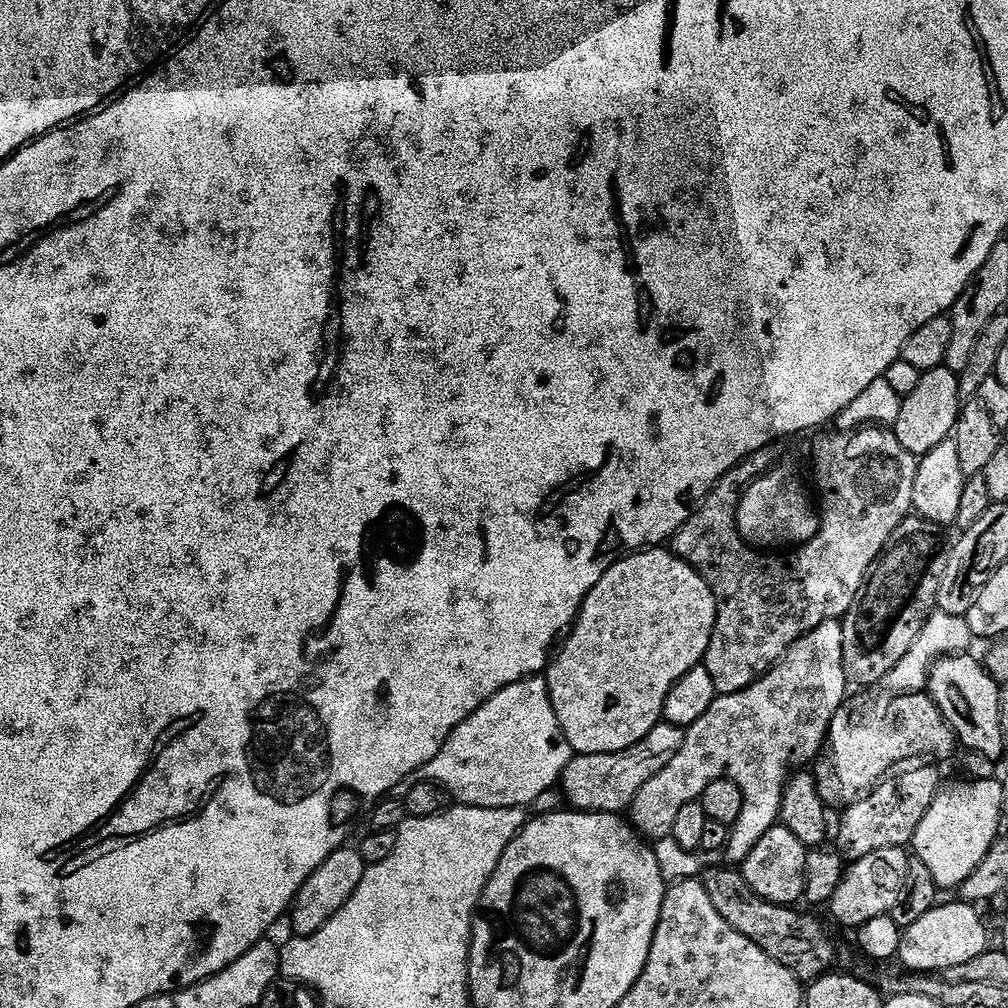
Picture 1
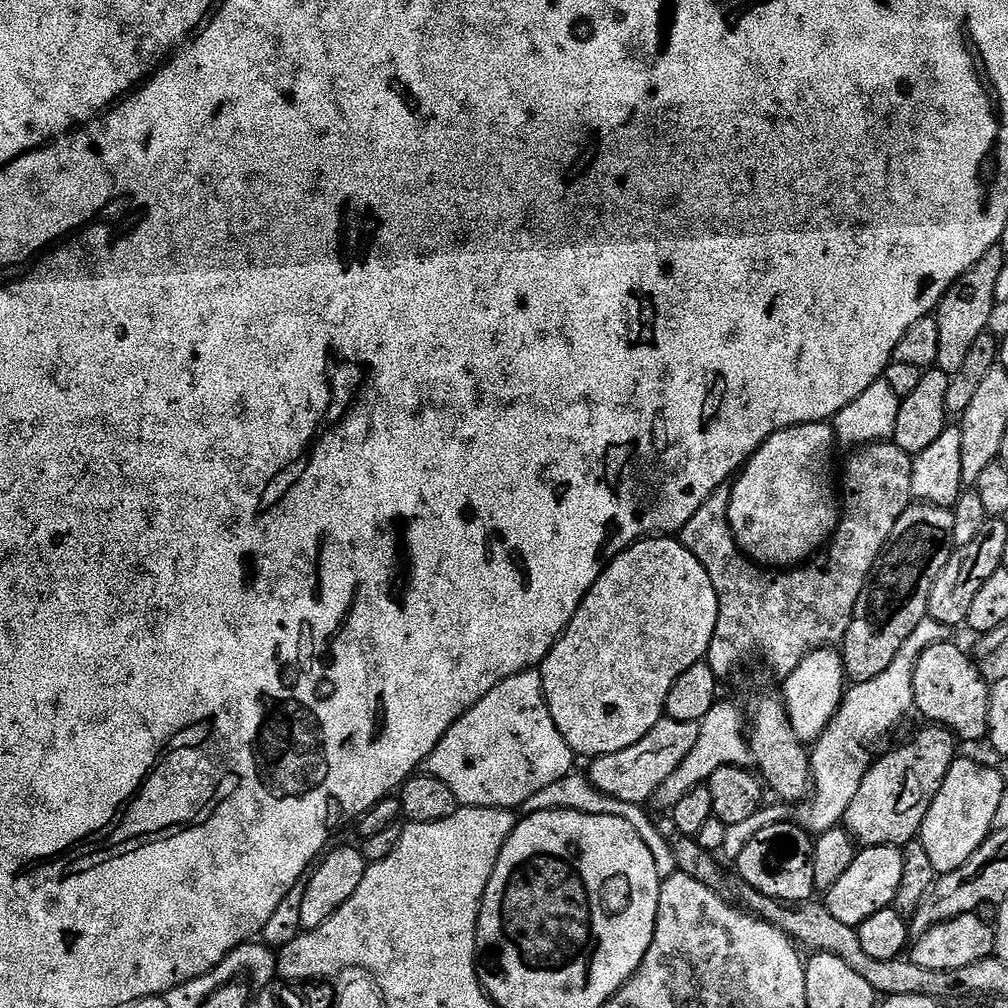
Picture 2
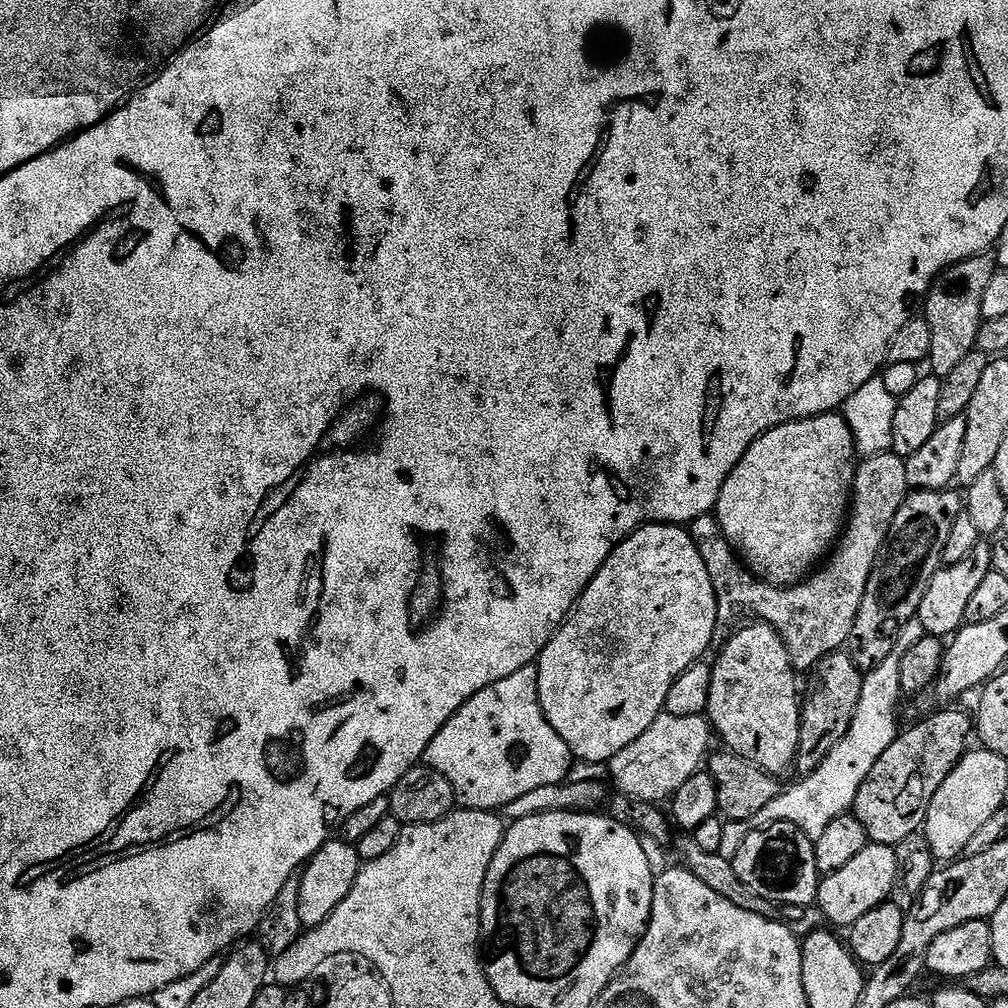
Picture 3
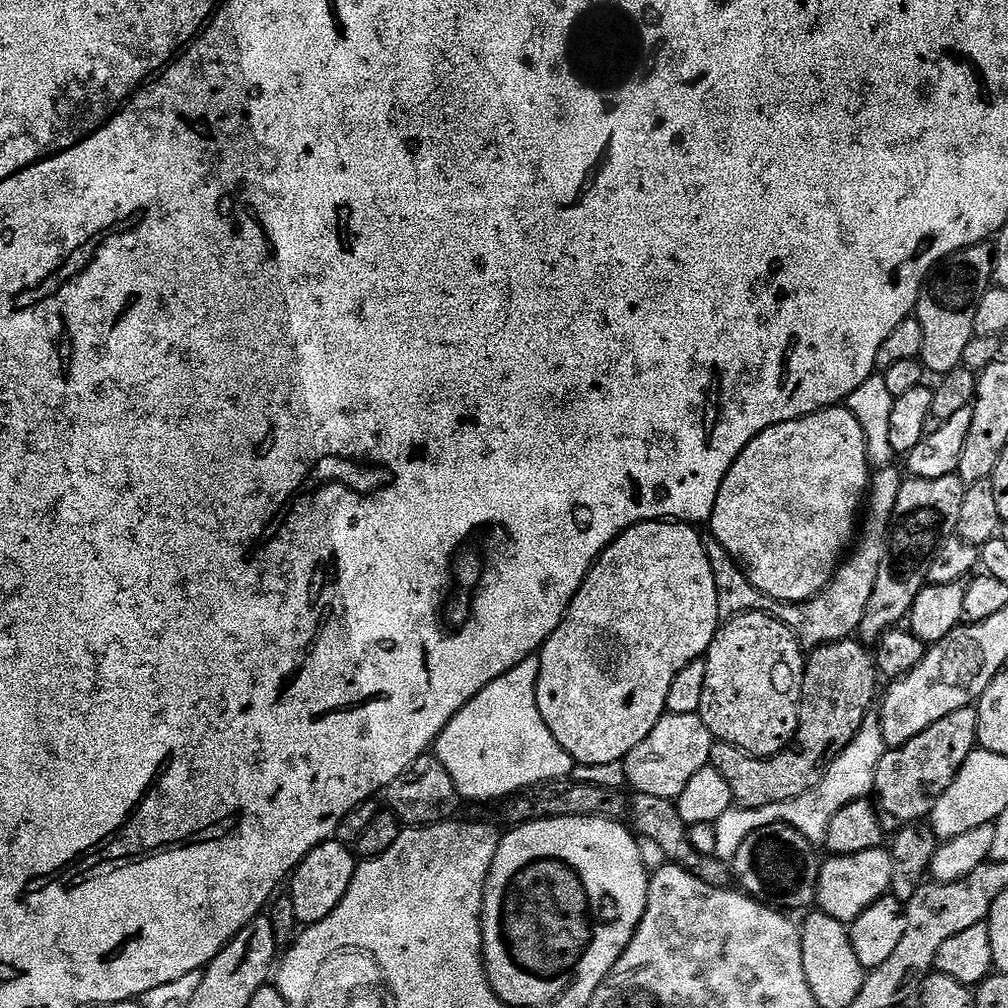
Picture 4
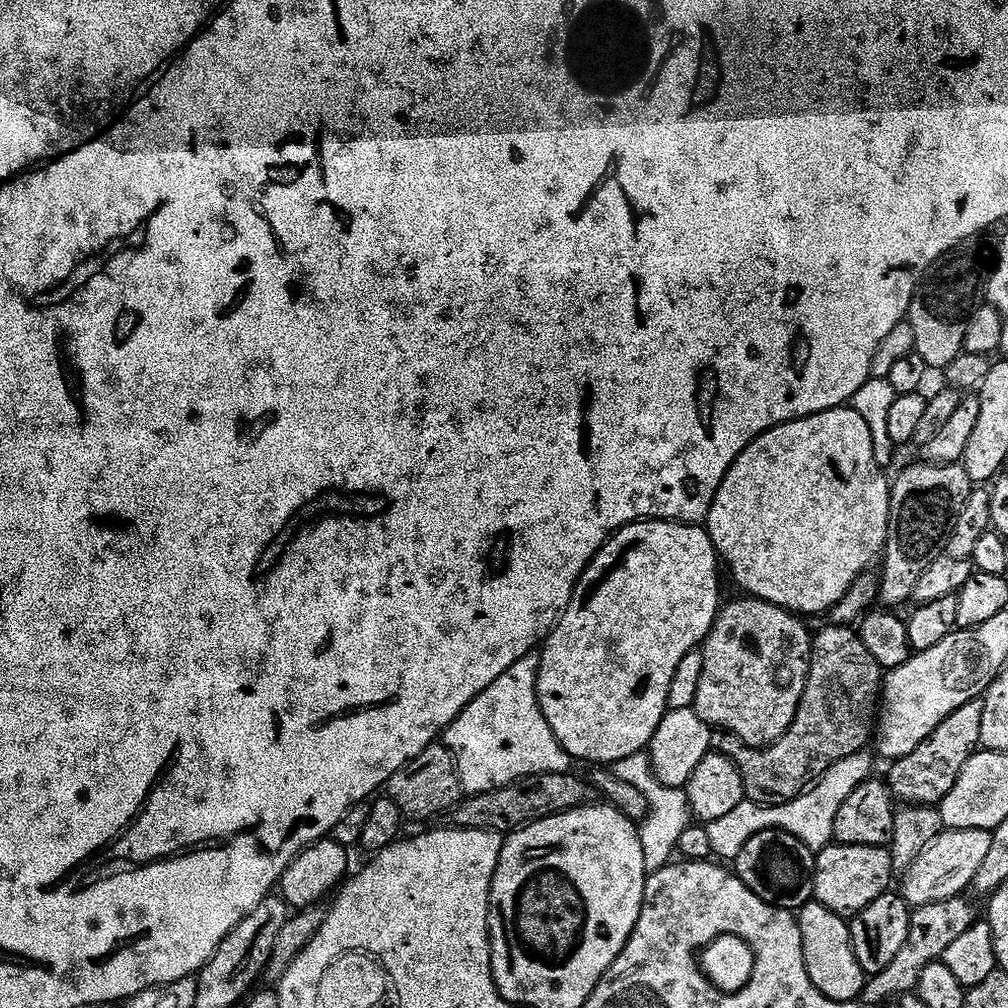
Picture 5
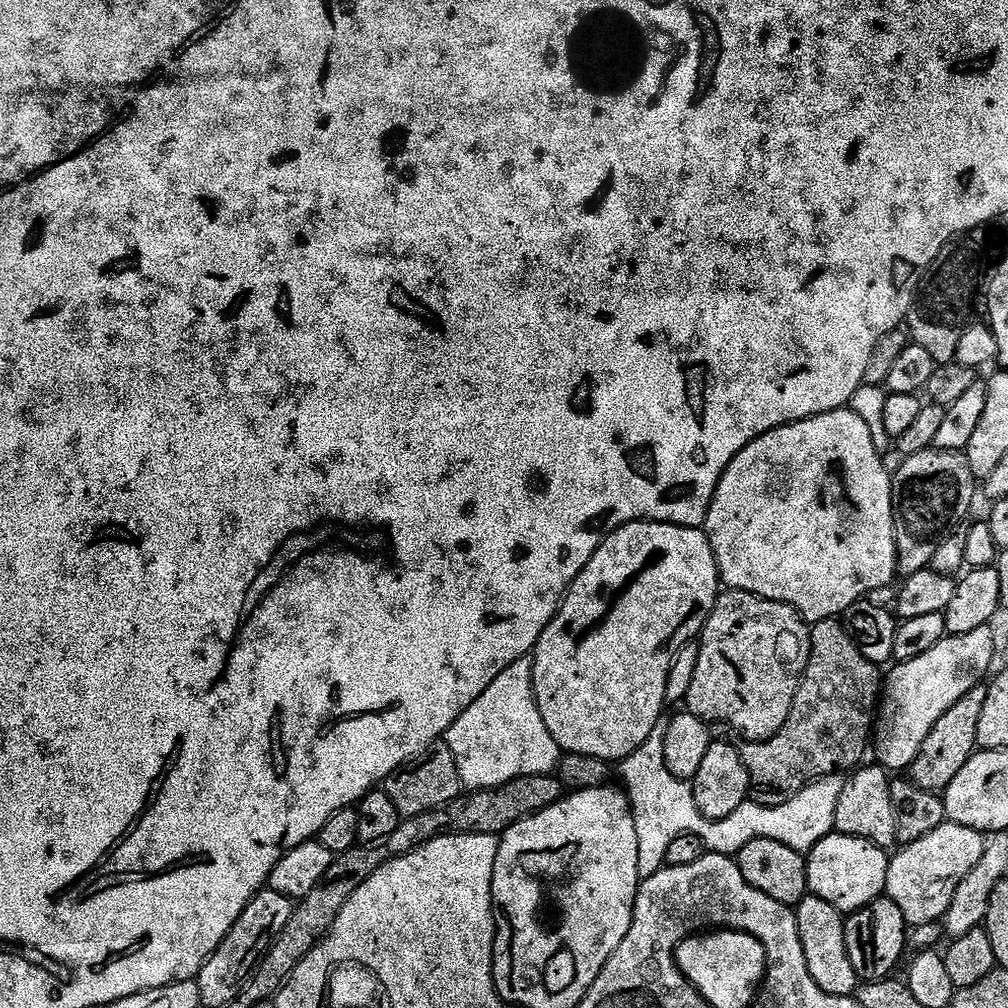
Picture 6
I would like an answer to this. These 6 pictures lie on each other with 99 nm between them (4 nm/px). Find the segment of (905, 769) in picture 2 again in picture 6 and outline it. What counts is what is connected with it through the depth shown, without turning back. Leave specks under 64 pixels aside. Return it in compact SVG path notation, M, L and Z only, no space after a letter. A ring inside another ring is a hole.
M977 686L971 688L950 710L944 712L942 718L930 730L926 742L922 742L922 750L918 750L918 758L914 758L910 769L910 779L922 790L940 794L954 782L958 770L966 766L966 762L977 751L978 718L982 718L982 706L986 706L987 687Z

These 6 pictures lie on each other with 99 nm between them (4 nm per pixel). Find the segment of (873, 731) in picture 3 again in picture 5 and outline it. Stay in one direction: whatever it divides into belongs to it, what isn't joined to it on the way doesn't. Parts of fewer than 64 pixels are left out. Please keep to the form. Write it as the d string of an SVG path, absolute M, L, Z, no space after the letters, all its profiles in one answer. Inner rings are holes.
M867 751L850 754L850 758L842 758L826 775L821 776L804 795L791 800L789 804L774 804L765 806L745 802L739 804L735 810L730 810L726 818L718 818L714 826L714 852L721 861L734 862L738 854L742 854L742 846L767 828L781 828L783 832L789 832L797 836L806 846L810 846L812 852L818 853L833 843L834 818L838 818L838 810L862 782L873 779L872 760Z

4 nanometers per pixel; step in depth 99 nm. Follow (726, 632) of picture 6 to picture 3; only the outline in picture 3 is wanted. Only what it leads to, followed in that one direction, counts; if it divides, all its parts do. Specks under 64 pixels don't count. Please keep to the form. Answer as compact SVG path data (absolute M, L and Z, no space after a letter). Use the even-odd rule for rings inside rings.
M748 622L736 629L727 640L723 641L720 657L714 660L712 664L712 681L710 682L710 702L708 703L707 719L710 721L711 727L714 729L715 735L724 739L723 747L729 752L736 752L742 758L746 758L754 766L758 766L761 772L771 772L773 774L781 774L787 768L791 769L796 762L796 751L800 748L800 726L802 723L802 692L800 696L800 688L796 685L798 673L792 667L792 659L786 650L786 642L782 642L782 638L775 632L770 625L763 622Z

